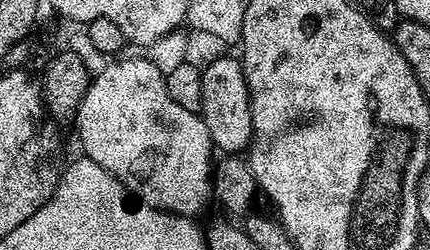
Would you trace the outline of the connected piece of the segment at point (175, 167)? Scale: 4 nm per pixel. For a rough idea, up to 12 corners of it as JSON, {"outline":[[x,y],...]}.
{"outline":[[150,59],[109,62],[83,154],[141,204],[196,215],[214,144]]}

